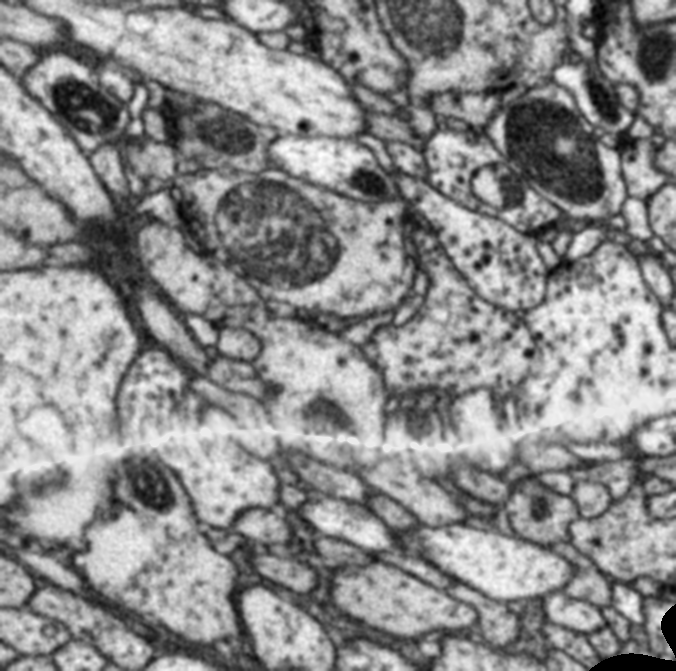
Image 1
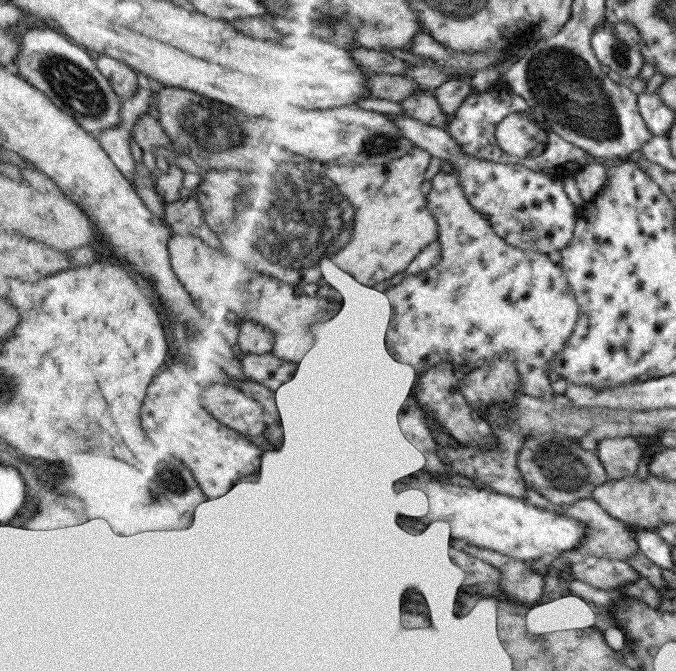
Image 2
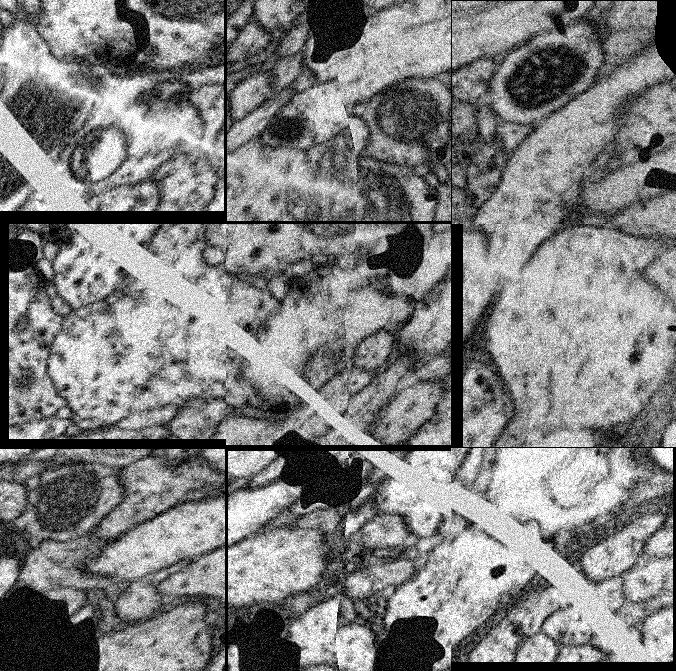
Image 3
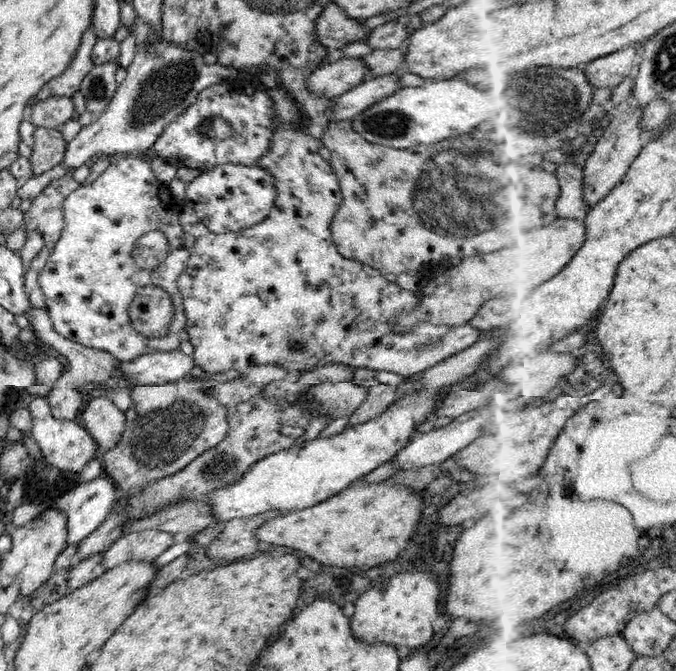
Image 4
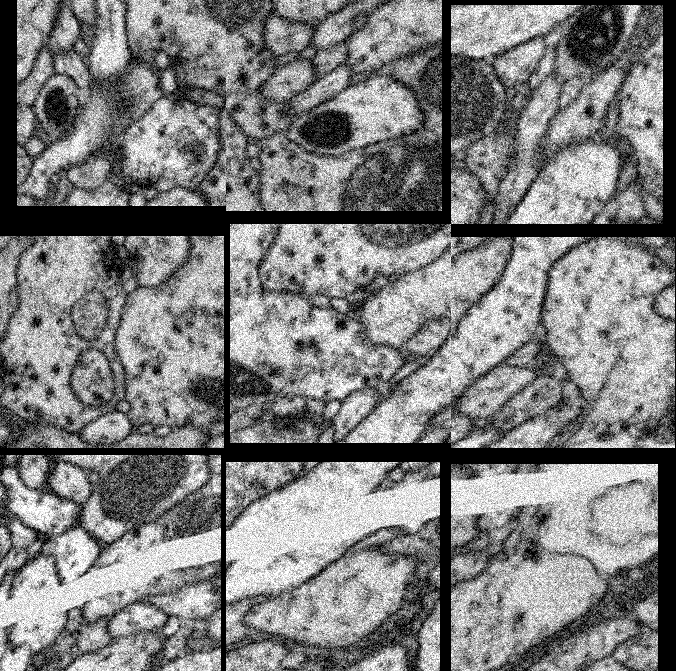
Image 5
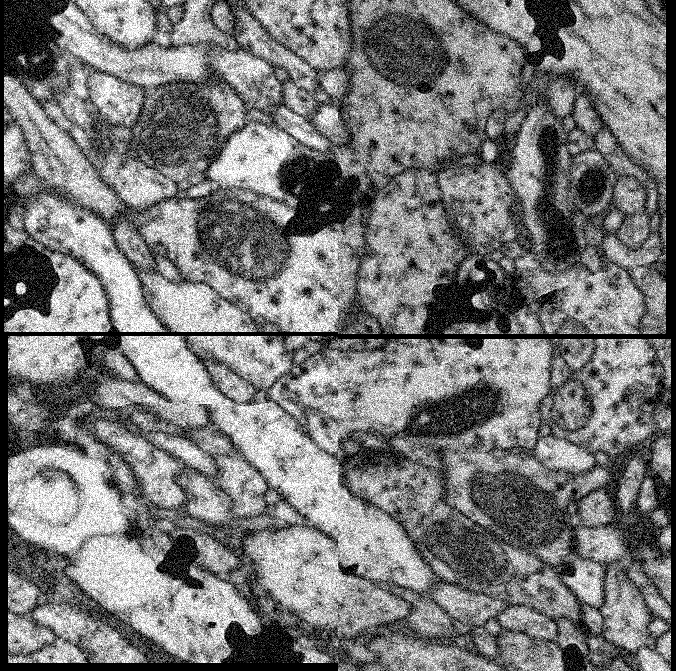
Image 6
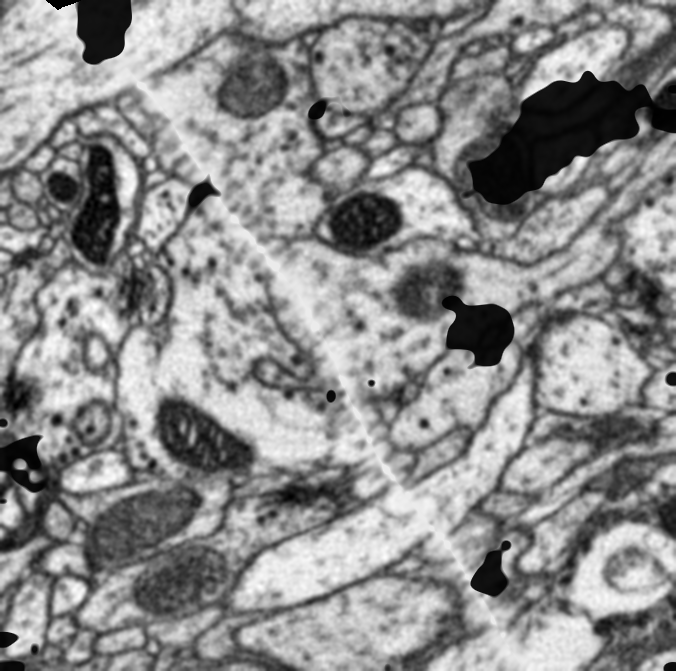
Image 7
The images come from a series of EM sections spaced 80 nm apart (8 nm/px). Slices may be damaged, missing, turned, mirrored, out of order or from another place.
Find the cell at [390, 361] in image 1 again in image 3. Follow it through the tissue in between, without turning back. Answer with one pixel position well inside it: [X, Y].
[141, 349]

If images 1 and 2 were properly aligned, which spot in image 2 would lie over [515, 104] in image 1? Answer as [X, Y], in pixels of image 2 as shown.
[533, 51]

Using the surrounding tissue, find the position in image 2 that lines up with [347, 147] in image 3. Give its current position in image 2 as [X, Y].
[291, 175]

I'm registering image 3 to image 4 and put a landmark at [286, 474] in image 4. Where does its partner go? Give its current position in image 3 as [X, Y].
[203, 520]

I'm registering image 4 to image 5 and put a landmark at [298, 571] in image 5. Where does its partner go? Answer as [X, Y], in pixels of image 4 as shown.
[321, 491]

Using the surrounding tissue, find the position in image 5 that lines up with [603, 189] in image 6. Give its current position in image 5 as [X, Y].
[45, 120]

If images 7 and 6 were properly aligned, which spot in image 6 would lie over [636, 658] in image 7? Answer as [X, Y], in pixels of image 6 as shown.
[42, 586]

